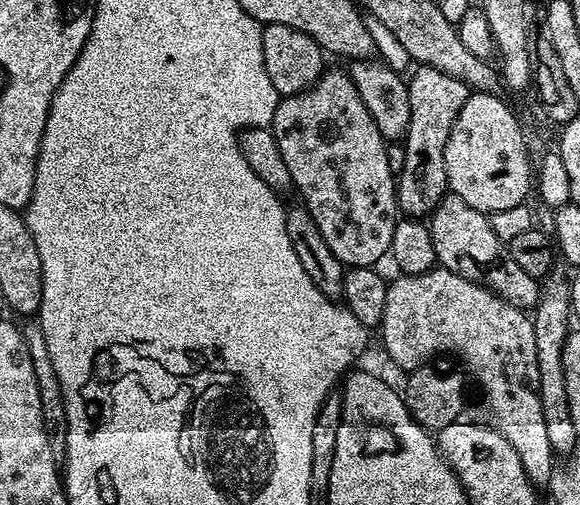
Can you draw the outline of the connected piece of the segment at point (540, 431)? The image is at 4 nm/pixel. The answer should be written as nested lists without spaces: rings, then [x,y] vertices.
[[[438,265],[420,275],[400,274],[396,278],[395,280],[393,278],[390,280],[387,288],[385,313],[383,314],[383,322],[381,324],[383,347],[387,350],[388,357],[391,358],[397,366],[404,367],[404,372],[410,373],[414,371],[416,367],[430,364],[432,362],[431,358],[433,358],[438,351],[443,355],[456,355],[456,357],[467,366],[468,373],[479,382],[479,387],[483,390],[483,411],[487,414],[486,422],[494,427],[497,433],[501,433],[501,437],[505,437],[505,441],[509,441],[509,445],[513,445],[513,449],[517,449],[517,457],[521,457],[521,465],[532,483],[536,485],[547,485],[550,481],[551,472],[557,467],[557,456],[554,449],[549,445],[549,433],[545,429],[545,420],[541,413],[541,397],[538,396],[536,338],[534,336],[532,316],[528,314],[524,308],[514,307],[506,303],[505,300],[497,298],[494,293],[487,290],[483,283],[474,283],[472,279],[466,279],[457,273],[449,273],[449,269]]]

